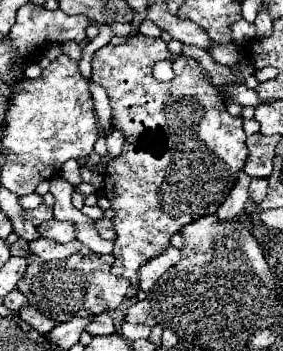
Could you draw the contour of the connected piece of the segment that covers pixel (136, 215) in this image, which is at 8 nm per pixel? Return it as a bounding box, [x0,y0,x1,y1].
[92,34,248,286]

